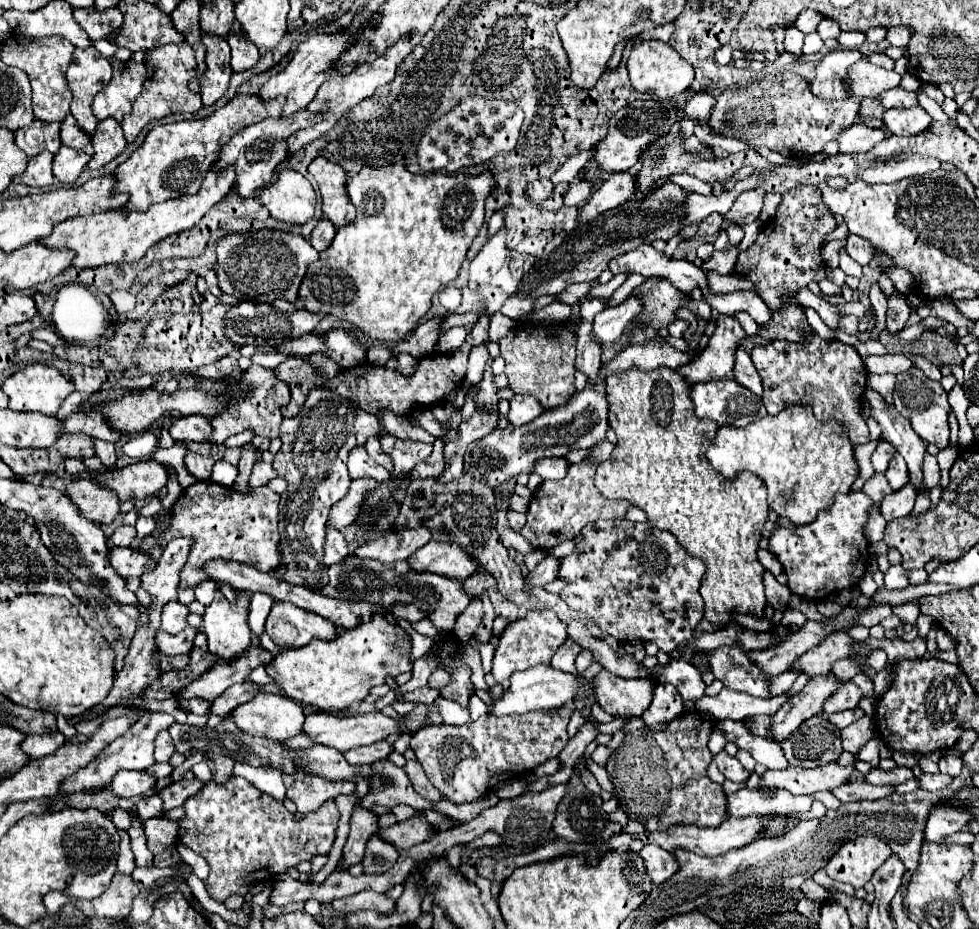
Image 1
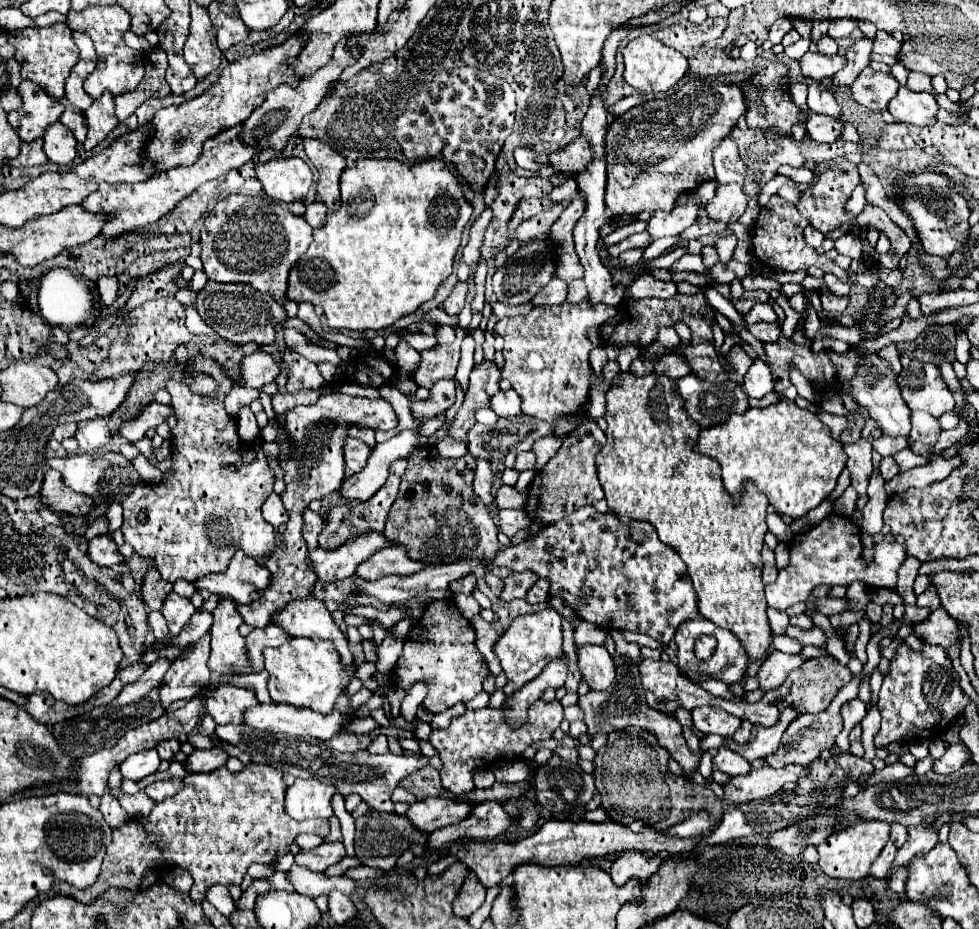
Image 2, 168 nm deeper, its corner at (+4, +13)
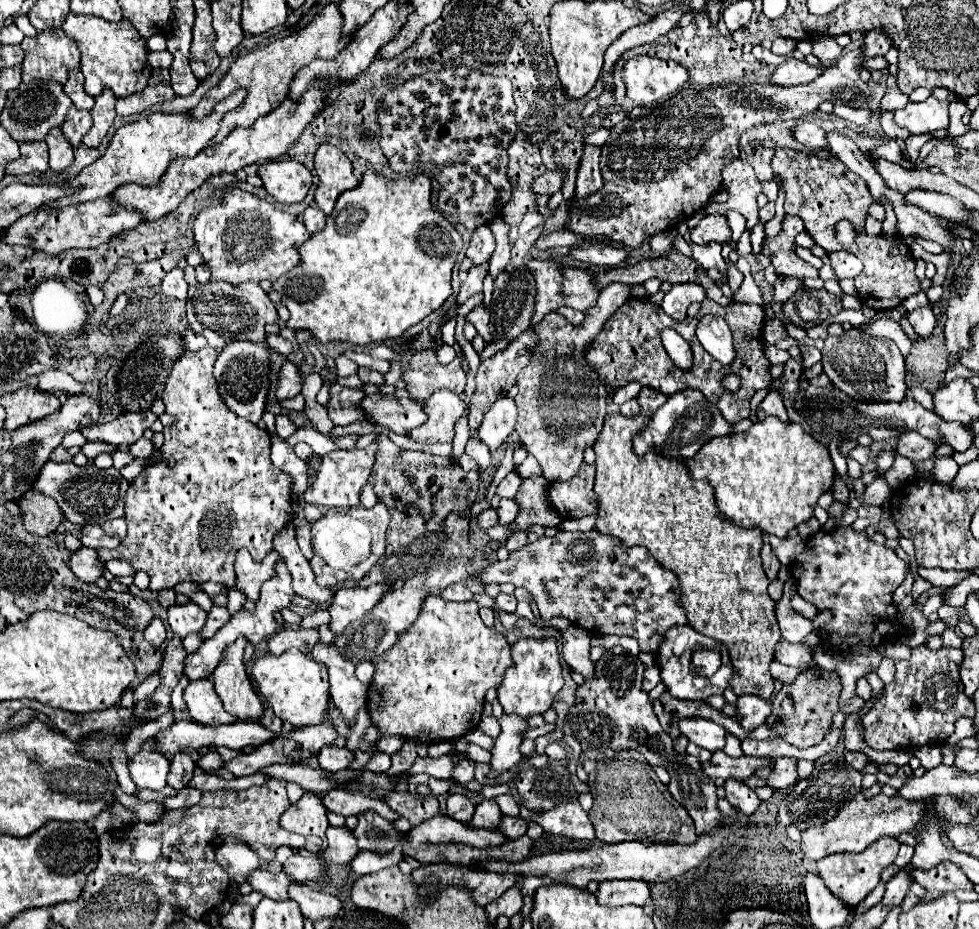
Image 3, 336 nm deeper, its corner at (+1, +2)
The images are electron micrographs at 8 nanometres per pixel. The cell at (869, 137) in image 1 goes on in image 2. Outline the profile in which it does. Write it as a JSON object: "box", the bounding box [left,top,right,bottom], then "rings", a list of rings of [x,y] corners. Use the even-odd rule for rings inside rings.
{"box":[805,114,843,142],"rings":[[[809,114],[807,120],[805,120],[805,130],[807,130],[807,136],[813,138],[815,142],[835,142],[841,134],[841,128],[843,128],[843,122],[841,120],[835,120],[831,116],[819,116],[819,114]]]}

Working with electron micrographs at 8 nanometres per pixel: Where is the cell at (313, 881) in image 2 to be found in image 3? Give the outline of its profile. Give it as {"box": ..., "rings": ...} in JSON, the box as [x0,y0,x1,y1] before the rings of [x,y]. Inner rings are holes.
{"box":[248,869,296,901],"rings":[[[258,869],[258,871],[254,871],[254,873],[248,877],[248,883],[250,883],[256,891],[264,893],[266,897],[270,897],[270,899],[274,899],[274,901],[288,901],[288,899],[290,899],[290,897],[288,897],[288,885],[290,885],[290,883],[296,883],[296,881],[292,881],[292,877],[288,877],[284,871],[278,873],[278,875],[272,875],[272,873],[268,873],[268,871]]]}

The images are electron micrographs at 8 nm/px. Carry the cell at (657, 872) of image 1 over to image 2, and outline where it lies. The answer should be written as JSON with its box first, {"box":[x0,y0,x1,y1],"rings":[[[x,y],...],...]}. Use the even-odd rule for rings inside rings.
{"box":[609,852,661,886],"rings":[[[627,852],[611,864],[609,874],[617,886],[623,886],[629,878],[637,878],[641,884],[645,884],[649,876],[659,870],[659,864],[661,860],[657,856],[653,860],[647,860],[639,852]]]}

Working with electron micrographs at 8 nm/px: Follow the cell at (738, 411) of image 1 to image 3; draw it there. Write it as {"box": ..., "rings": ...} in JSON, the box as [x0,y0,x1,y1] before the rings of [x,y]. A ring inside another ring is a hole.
{"box":[634,389,734,459],"rings":[[[684,389],[668,397],[668,401],[654,413],[654,419],[650,421],[650,425],[634,439],[634,451],[636,455],[644,455],[650,447],[658,445],[658,449],[664,455],[670,455],[670,457],[680,455],[688,459],[710,439],[720,437],[720,435],[732,435],[732,433],[734,433],[732,423],[724,419],[720,409],[712,405],[704,397],[704,393],[700,393],[698,389]]]}

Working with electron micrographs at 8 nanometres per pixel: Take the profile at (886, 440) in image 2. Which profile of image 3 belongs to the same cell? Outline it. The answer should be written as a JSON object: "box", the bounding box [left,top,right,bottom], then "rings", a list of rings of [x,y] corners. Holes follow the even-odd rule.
{"box":[894,431,934,463],"rings":[[[908,431],[908,433],[902,433],[898,437],[898,443],[894,447],[894,451],[902,457],[908,457],[910,461],[918,463],[918,461],[926,461],[932,457],[934,453],[934,443],[926,437],[922,437],[920,433],[916,431]]]}

